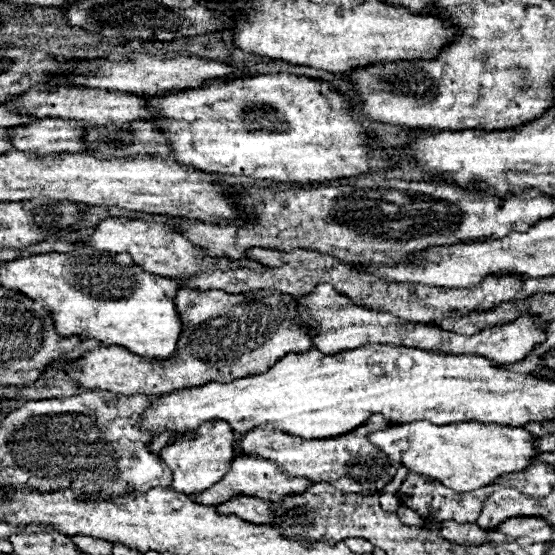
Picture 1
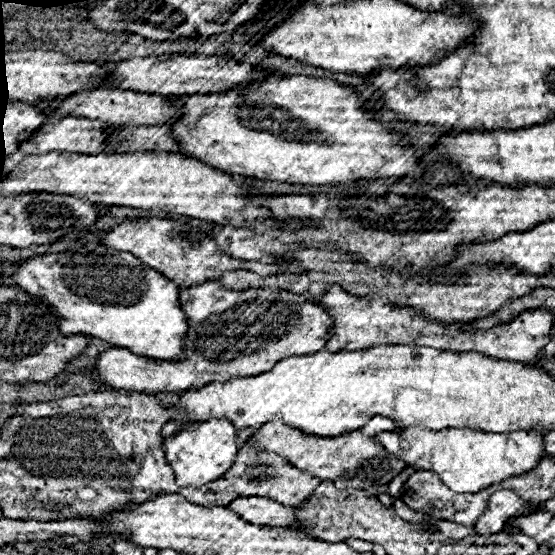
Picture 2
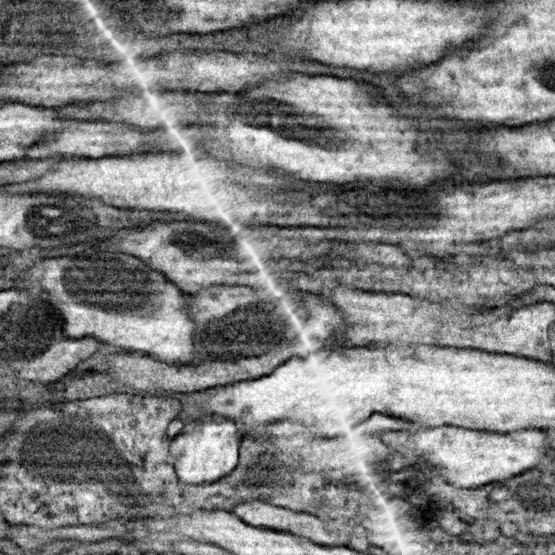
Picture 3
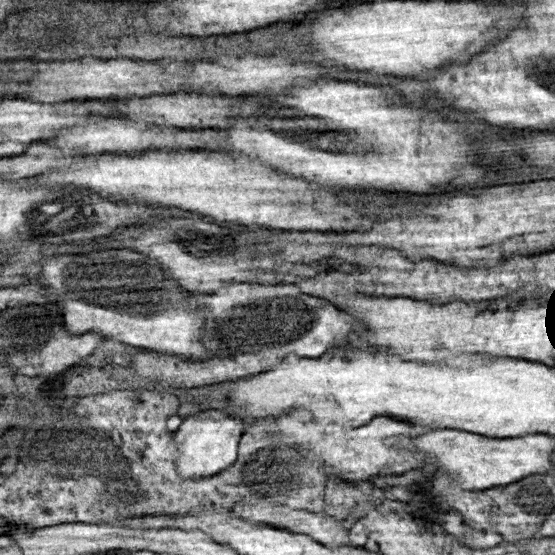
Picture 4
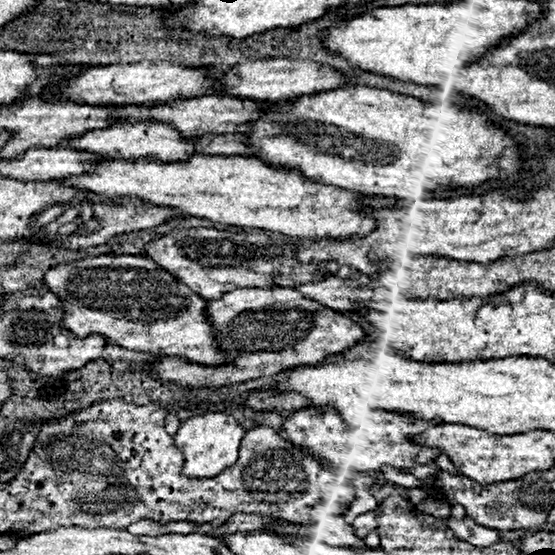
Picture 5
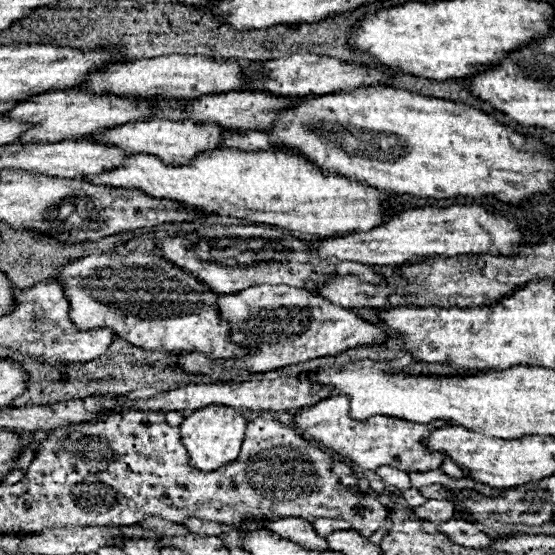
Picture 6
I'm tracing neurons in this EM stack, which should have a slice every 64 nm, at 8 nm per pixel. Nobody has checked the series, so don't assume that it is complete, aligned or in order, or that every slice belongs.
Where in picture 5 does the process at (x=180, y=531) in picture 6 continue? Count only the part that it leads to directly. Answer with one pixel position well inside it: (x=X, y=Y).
(x=147, y=529)

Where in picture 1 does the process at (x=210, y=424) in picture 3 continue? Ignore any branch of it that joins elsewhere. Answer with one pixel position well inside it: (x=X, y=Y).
(x=198, y=462)

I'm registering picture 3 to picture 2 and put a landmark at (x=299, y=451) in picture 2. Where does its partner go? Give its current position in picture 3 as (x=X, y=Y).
(x=301, y=454)

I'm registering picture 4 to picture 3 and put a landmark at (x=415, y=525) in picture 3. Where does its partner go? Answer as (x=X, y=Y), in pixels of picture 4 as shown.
(x=417, y=528)

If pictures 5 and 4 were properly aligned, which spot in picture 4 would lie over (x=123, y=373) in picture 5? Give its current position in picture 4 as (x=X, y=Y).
(x=125, y=368)

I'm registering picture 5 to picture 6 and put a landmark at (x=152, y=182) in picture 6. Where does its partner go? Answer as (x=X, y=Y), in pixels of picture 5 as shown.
(x=150, y=187)

